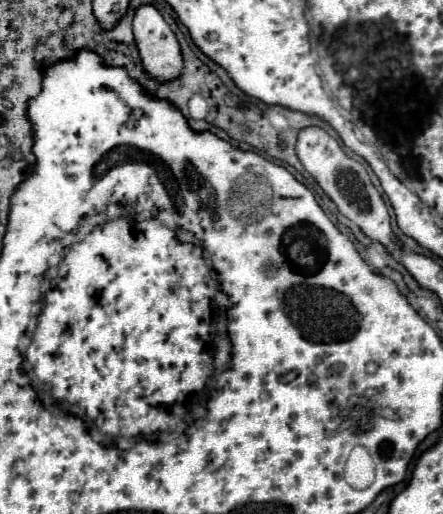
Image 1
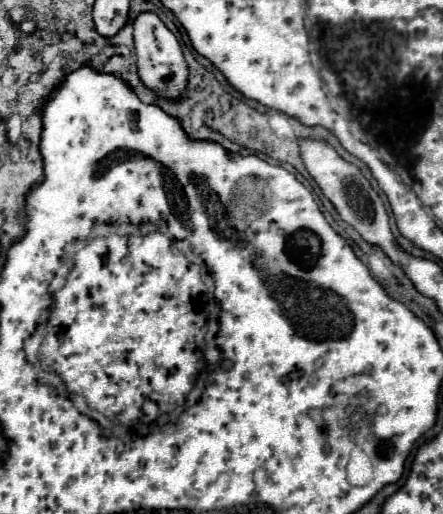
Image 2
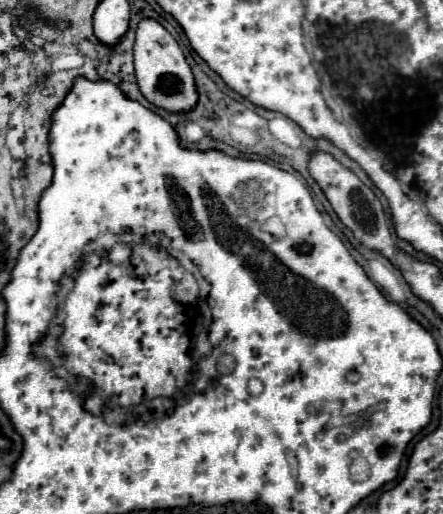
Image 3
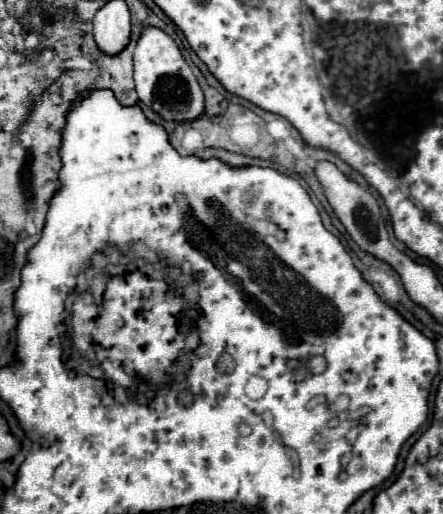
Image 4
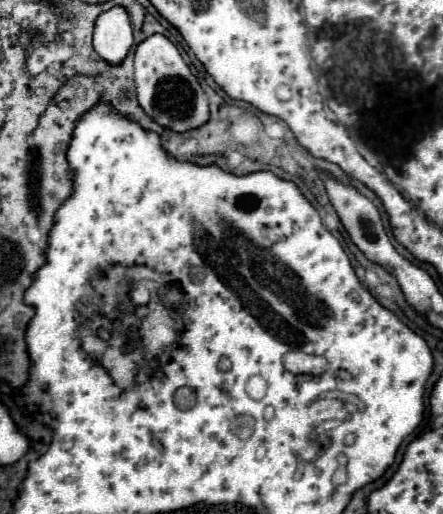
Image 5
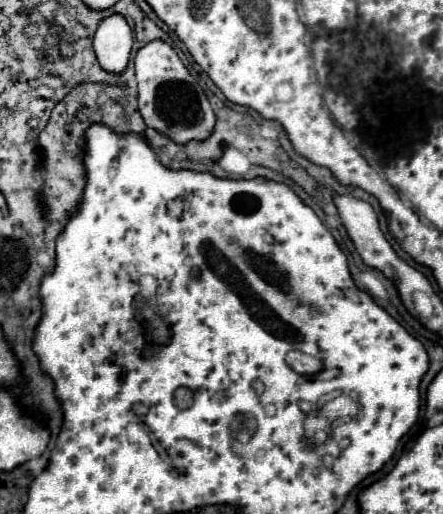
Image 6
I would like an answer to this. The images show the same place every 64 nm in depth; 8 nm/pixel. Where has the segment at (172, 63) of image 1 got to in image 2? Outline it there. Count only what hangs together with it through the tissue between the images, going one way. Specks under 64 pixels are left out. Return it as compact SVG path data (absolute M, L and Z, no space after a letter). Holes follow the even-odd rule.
M142 12L134 20L134 46L138 58L138 72L144 84L152 90L160 90L162 96L180 100L188 84L188 66L182 56L178 38L164 26L164 22L154 12Z

